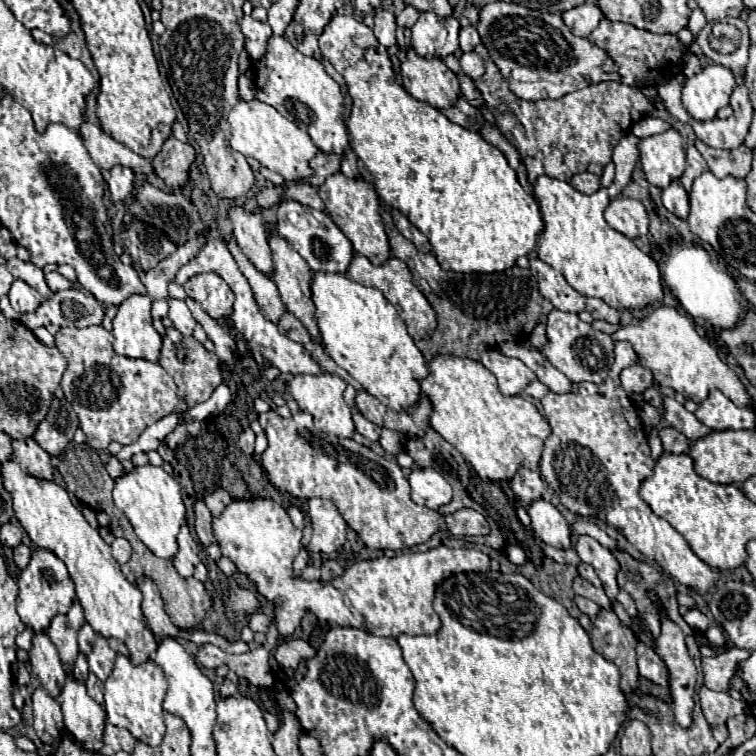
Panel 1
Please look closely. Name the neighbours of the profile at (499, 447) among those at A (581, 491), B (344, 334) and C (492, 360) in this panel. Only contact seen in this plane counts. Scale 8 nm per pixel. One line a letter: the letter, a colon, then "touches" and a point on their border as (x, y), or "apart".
A: touches (545, 440)
B: touches (425, 377)
C: touches (496, 381)

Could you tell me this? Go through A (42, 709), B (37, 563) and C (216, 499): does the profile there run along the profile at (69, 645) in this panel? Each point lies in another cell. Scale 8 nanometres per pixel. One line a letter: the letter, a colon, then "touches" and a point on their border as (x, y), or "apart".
A: apart
B: touches (53, 618)
C: apart

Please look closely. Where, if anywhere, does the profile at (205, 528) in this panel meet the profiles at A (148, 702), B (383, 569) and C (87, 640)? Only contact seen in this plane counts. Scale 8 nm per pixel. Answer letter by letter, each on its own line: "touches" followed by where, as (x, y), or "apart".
A: apart
B: touches (213, 530)
C: apart

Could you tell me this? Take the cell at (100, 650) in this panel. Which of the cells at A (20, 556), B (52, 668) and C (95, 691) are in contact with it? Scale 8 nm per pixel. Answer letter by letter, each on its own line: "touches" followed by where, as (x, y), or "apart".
A: apart
B: apart
C: touches (97, 676)

